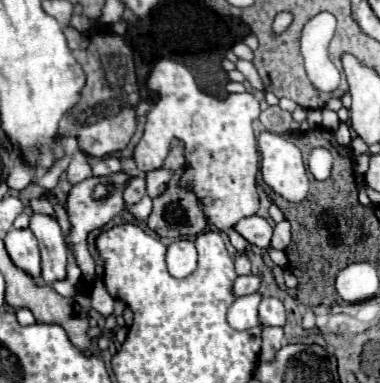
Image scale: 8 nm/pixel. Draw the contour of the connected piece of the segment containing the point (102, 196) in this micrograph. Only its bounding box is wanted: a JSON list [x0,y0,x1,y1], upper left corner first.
[64,172,128,288]

